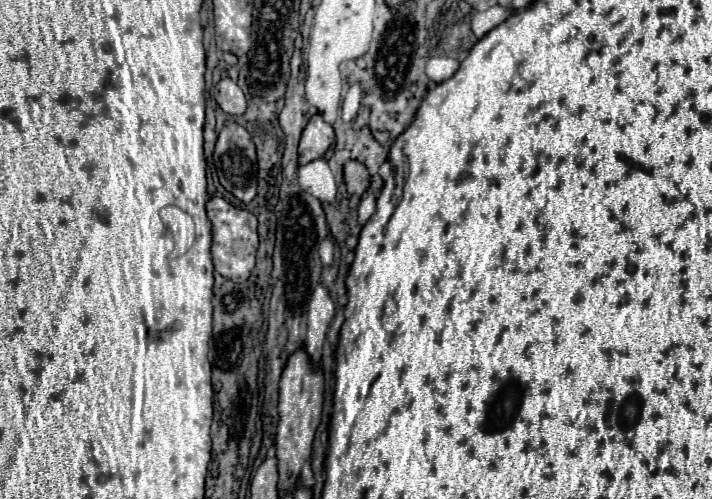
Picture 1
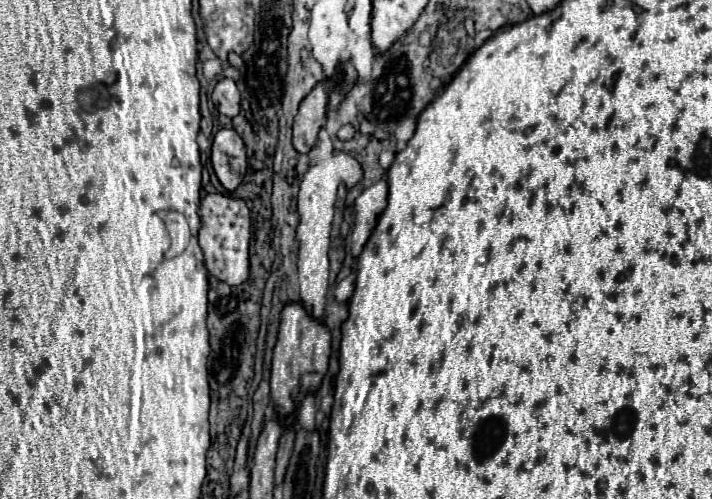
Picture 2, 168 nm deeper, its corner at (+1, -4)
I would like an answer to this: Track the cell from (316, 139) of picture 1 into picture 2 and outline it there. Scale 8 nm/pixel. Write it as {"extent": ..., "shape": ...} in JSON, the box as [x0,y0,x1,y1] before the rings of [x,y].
{"extent":[293,82,329,154],"shape":[[[323,82],[315,84],[315,88],[303,98],[303,104],[299,104],[299,114],[295,116],[293,126],[293,146],[297,152],[307,154],[315,144],[317,134],[327,118],[327,104],[329,94]]]}

